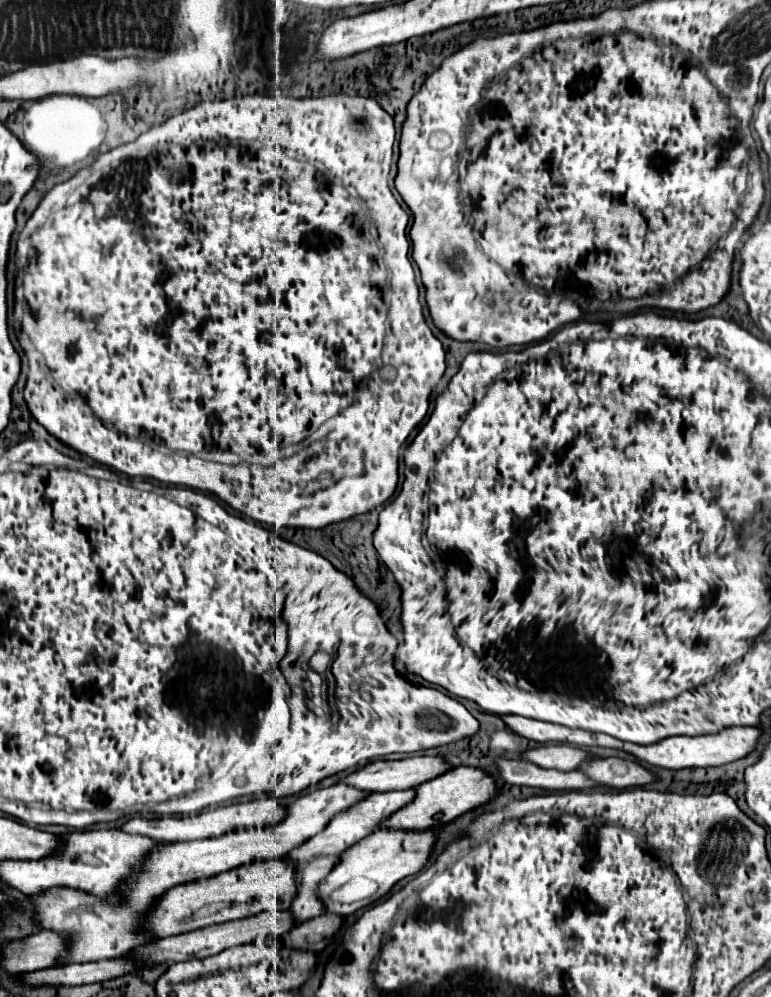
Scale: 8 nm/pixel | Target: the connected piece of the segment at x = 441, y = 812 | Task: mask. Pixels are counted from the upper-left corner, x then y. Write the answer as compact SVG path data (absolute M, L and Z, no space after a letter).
M459 766L459 768L447 770L445 774L433 778L433 780L427 780L427 782L415 786L413 790L415 790L413 802L399 808L399 812L395 812L387 820L383 820L379 824L379 830L423 832L423 830L429 830L435 826L443 826L443 824L451 822L453 818L465 814L467 810L473 810L473 808L489 802L489 798L495 794L495 782L491 776L487 776L479 768Z

